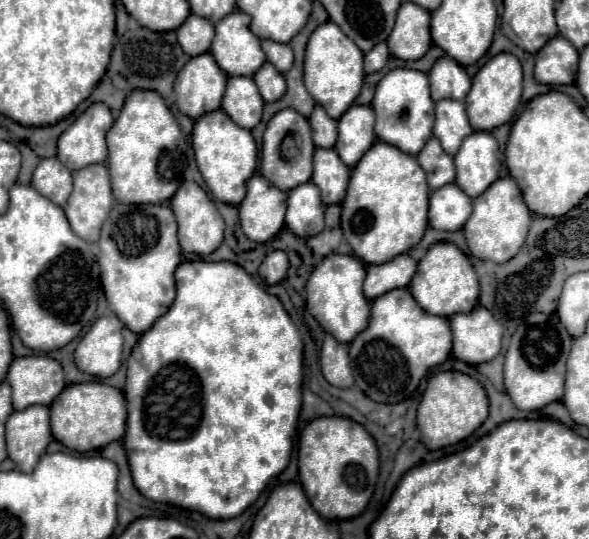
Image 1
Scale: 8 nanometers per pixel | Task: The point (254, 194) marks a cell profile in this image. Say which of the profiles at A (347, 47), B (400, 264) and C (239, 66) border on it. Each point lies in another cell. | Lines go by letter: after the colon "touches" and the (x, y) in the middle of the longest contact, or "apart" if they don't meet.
A: apart
B: apart
C: apart

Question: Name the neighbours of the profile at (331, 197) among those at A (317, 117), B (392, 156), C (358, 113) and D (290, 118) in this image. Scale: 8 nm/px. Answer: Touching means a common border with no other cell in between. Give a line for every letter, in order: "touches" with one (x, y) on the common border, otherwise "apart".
A: touches (324, 147)
B: touches (346, 186)
C: touches (340, 158)
D: touches (311, 164)

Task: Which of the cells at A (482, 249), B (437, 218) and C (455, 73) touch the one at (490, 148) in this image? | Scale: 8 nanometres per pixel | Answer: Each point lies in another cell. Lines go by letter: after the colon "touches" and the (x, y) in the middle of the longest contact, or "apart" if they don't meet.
A: touches (487, 187)
B: touches (463, 191)
C: apart

